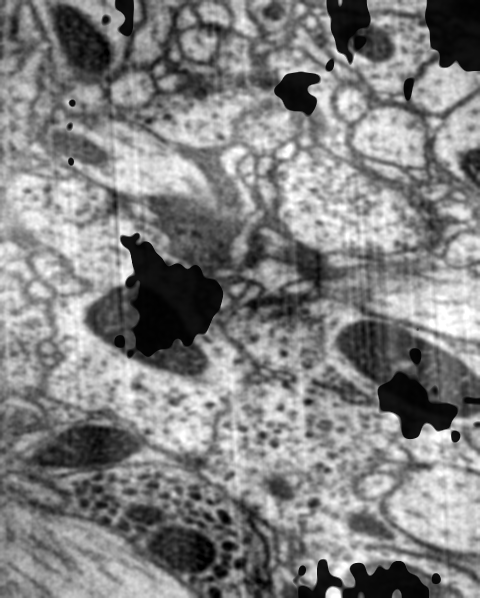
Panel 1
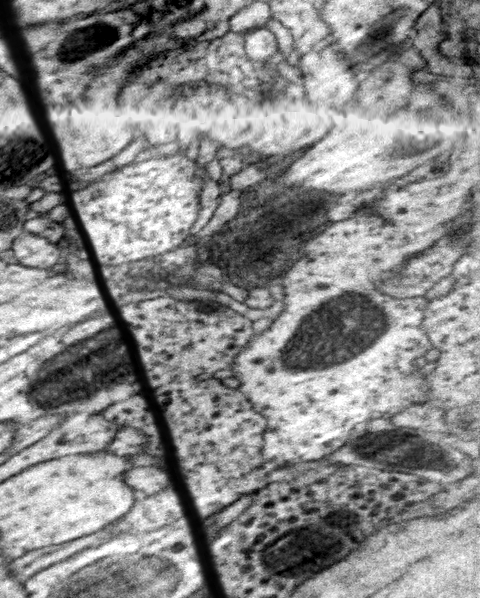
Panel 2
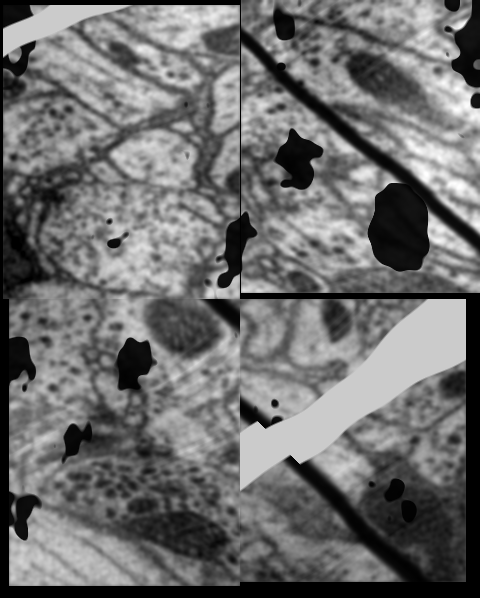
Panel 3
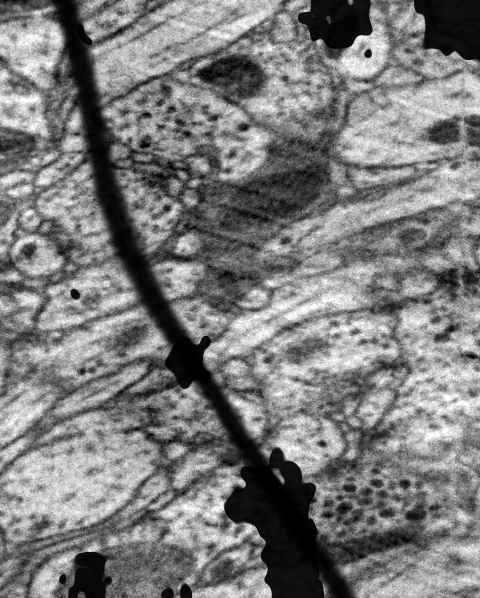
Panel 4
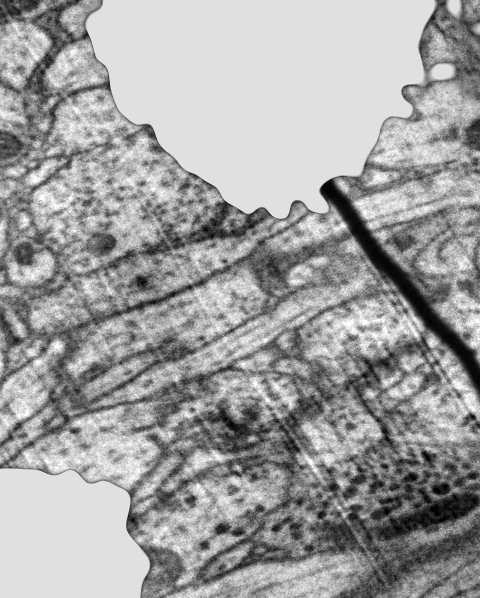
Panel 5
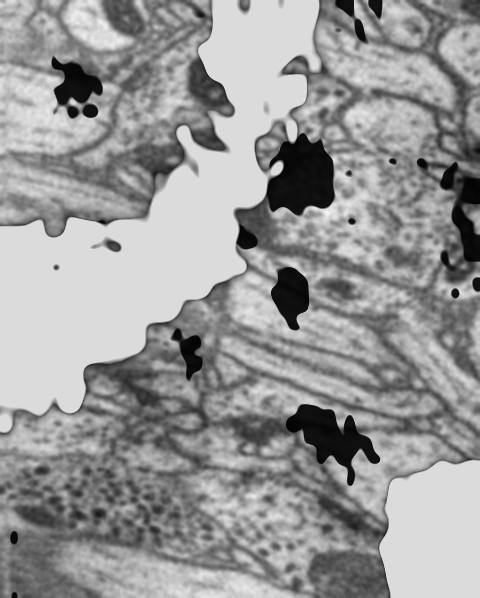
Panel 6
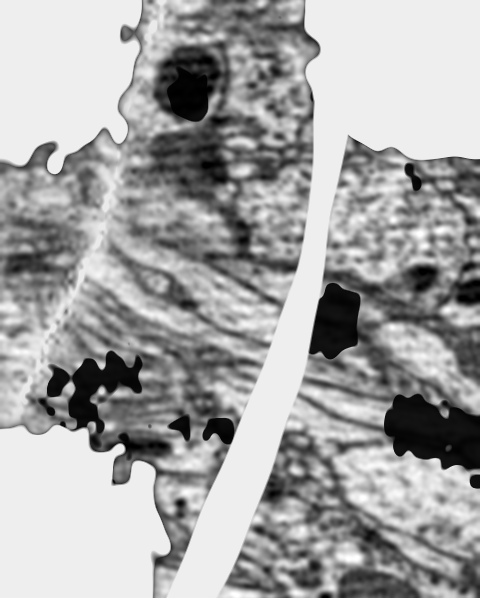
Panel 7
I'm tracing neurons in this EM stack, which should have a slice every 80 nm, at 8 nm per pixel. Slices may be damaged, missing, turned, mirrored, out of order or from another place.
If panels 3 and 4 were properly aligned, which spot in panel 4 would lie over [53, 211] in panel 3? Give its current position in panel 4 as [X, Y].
[162, 195]

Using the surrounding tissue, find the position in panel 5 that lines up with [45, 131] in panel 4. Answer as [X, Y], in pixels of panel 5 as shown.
[34, 134]

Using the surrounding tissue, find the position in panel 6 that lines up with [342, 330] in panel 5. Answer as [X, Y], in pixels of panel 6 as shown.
[153, 341]

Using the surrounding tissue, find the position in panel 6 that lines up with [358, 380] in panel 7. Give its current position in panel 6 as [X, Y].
[339, 362]

